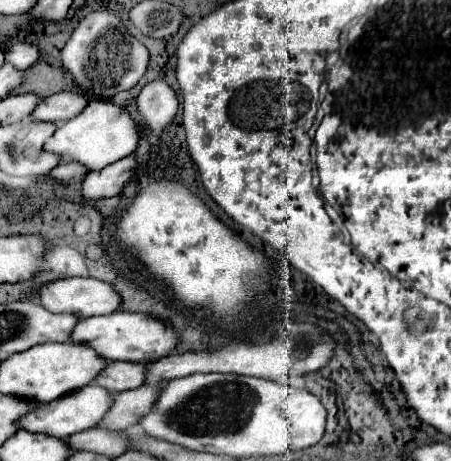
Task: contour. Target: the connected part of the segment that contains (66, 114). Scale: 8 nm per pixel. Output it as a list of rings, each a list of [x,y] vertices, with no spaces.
[[[61,91],[47,99],[43,99],[31,113],[33,121],[45,121],[45,123],[61,123],[71,119],[73,115],[81,113],[85,109],[87,99],[73,93],[73,91]]]

